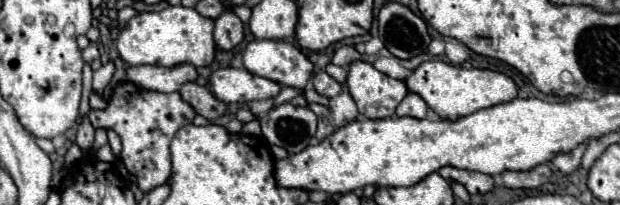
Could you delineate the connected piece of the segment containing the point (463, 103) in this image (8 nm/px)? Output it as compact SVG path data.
M430 60L420 64L412 76L406 78L408 90L416 92L424 98L424 102L440 116L440 118L462 118L472 112L478 112L482 108L490 108L496 104L504 104L508 100L514 100L518 94L518 88L512 78L500 72L492 70L478 70L478 68L460 68L454 64L446 64L440 60Z

